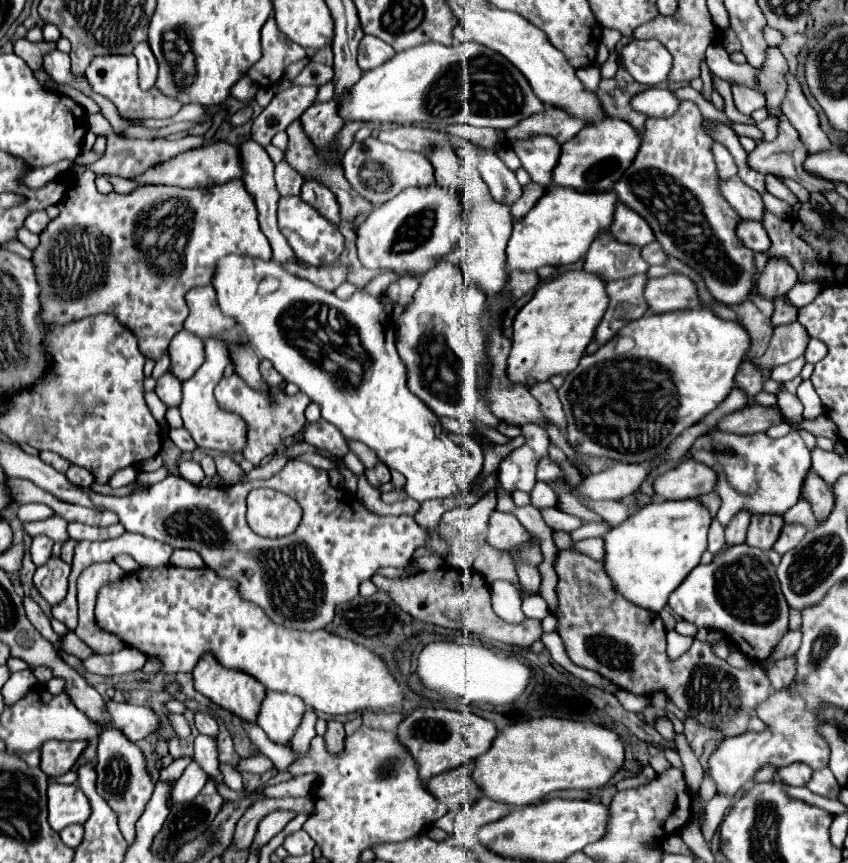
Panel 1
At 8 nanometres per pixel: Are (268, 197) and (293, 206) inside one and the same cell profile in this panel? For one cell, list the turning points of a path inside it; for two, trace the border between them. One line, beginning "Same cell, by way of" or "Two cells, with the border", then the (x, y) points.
Two cells, with the border (281, 196), (277, 204), (277, 224), (280, 233), (282, 233), (282, 235), (286, 238), (288, 245), (296, 254), (296, 258)

